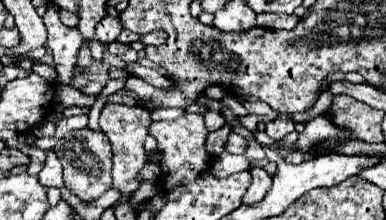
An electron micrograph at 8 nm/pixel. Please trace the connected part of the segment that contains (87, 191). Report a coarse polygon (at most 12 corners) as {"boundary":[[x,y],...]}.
{"boundary":[[90,128],[54,146],[78,198],[112,186],[110,142]]}

